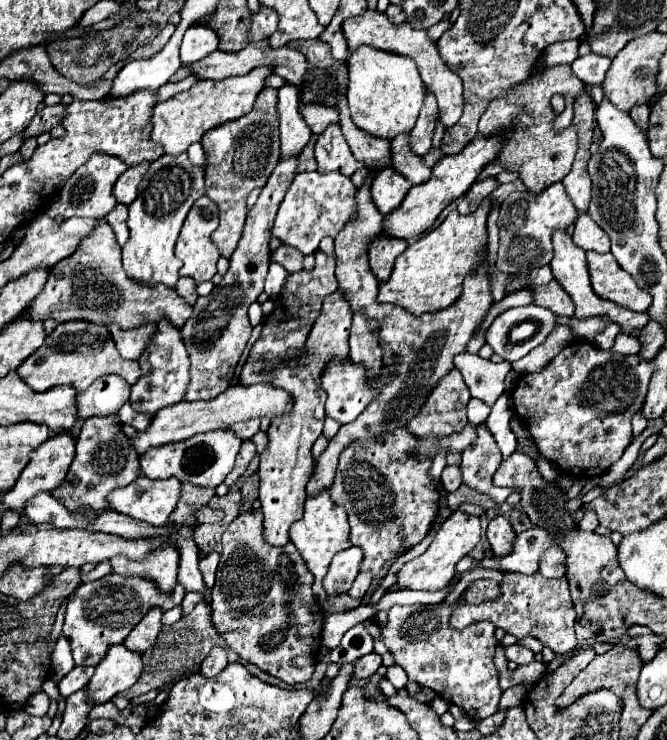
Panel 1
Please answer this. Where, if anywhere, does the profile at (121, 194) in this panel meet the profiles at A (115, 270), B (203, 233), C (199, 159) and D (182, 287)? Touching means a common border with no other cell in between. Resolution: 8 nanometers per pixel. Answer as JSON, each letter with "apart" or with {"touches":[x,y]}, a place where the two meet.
{"A":"apart","B":"apart","C":"apart","D":"apart"}

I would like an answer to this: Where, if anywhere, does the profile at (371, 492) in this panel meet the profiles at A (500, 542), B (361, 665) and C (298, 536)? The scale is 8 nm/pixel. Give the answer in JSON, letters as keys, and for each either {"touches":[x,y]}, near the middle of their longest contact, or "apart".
{"A":"apart","B":"apart","C":{"touches":[346,514]}}

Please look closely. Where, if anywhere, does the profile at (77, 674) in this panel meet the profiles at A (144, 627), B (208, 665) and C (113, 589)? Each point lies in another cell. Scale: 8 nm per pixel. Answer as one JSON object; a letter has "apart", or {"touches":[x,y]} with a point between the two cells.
{"A":"apart","B":"apart","C":{"touches":[84,665]}}

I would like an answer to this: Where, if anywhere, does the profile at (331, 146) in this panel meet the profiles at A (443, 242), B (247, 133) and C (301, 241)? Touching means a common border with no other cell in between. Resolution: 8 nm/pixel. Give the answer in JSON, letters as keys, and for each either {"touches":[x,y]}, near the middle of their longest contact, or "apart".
{"A":"apart","B":"apart","C":{"touches":[333,171]}}

